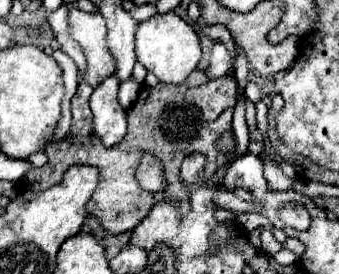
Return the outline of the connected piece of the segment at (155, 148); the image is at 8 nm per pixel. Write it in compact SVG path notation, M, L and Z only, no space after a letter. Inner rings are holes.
M195 70L183 84L173 86L173 84L157 84L155 88L143 88L141 94L147 94L139 102L129 108L129 130L119 146L103 146L101 140L95 134L89 136L75 136L69 134L59 142L53 142L47 146L47 158L49 162L43 168L31 168L31 174L27 174L23 188L29 190L29 184L33 190L45 190L47 186L55 186L61 182L61 174L79 164L95 166L99 168L99 186L95 194L91 196L87 204L87 212L97 216L101 226L111 232L111 234L121 234L121 232L131 232L153 208L153 204L165 200L165 198L181 198L183 196L183 186L179 182L179 166L183 158L191 152L203 152L207 158L213 158L213 166L217 166L219 176L215 176L221 182L221 170L227 164L233 164L237 158L237 152L221 152L219 150L219 138L225 132L231 132L231 118L233 118L233 108L225 110L217 120L209 122L203 118L201 110L185 100L185 90L193 86L207 84L209 76L205 70ZM145 154L157 154L163 164L167 188L163 192L147 192L141 190L137 178L135 178L135 168L139 166L139 160Z

